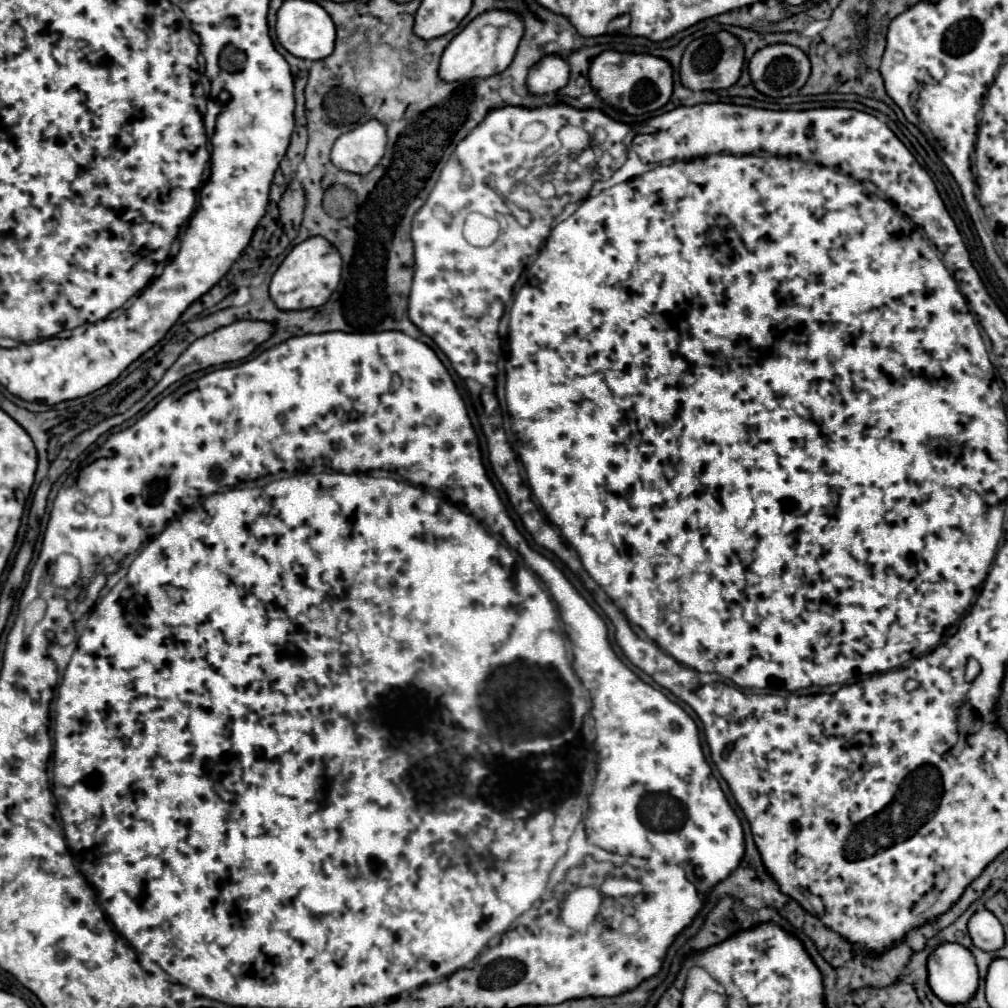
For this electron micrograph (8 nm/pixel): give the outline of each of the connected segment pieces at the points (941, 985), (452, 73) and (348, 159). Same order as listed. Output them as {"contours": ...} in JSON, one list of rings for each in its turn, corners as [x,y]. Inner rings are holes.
{"contours":[[[[941,944],[927,962],[929,986],[935,996],[949,1004],[967,1004],[979,986],[973,954],[961,944]]],[[[491,10],[477,16],[445,48],[439,64],[439,78],[445,82],[457,82],[471,78],[489,78],[503,72],[513,62],[521,36],[523,36],[523,22],[511,12]]],[[[369,120],[351,132],[341,134],[331,150],[331,162],[345,172],[369,174],[385,154],[385,126]]]]}

